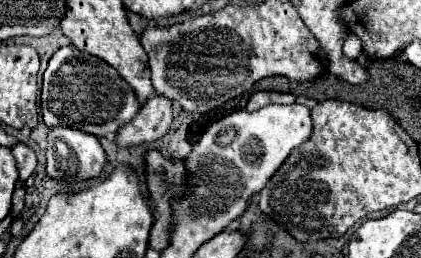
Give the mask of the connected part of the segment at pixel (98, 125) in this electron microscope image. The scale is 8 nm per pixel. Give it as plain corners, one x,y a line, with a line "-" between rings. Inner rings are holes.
60,47
44,71
42,83
42,119
48,127
74,127
92,135
116,133
142,107
132,87
106,61
78,51
76,47
-
86,95
86,109
78,109
76,97

